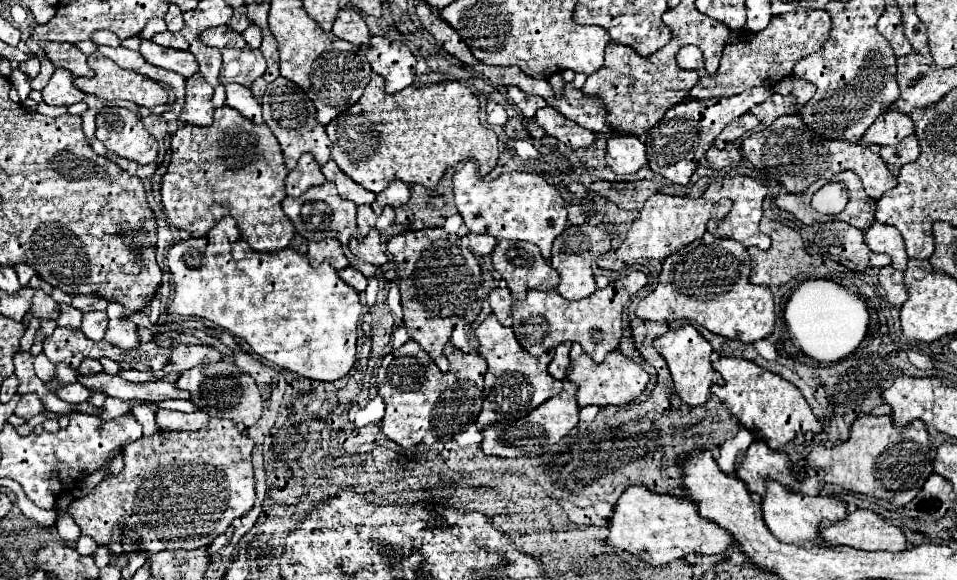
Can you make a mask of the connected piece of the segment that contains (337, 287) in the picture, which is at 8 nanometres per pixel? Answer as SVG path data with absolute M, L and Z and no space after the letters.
M223 217L205 237L173 245L167 253L167 267L175 285L169 305L171 313L209 319L217 327L245 339L263 359L307 379L335 381L347 375L353 367L361 317L359 293L351 285L345 285L331 265L311 267L307 257L291 247L277 253L257 253L241 239L233 217Z

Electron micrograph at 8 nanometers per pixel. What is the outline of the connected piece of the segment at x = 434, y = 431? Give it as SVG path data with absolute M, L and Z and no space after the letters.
M407 341L381 361L377 371L377 391L387 405L381 429L387 439L405 449L421 443L427 435L443 439L465 431L463 421L475 421L475 411L461 413L459 409L477 409L477 415L481 411L483 375L487 371L485 359L477 351L463 353L453 345L445 347L445 355L451 361L451 369L447 373L441 373L433 359L415 341Z

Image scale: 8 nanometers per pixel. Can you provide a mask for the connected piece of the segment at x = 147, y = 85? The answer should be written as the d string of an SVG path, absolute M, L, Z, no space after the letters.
M95 51L93 55L89 55L89 67L95 71L95 77L91 79L85 79L85 77L75 77L75 85L83 91L83 93L91 93L103 101L113 101L113 99L127 99L127 101L133 101L141 107L149 107L153 109L155 105L161 105L161 103L167 103L167 91L163 89L161 83L145 77L145 75L139 75L139 73L133 73L133 71L127 71L127 69L121 69L115 61L111 61L109 57L101 55L99 51Z

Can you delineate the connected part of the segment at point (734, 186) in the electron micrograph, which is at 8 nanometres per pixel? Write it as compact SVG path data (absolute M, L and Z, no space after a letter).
M735 175L735 177L723 179L723 181L713 181L713 183L705 189L701 197L713 201L713 203L725 205L725 207L727 207L725 214L727 215L727 213L729 213L729 215L727 215L725 219L713 219L713 221L709 221L707 231L713 233L715 237L731 237L731 239L743 243L745 247L755 245L755 247L759 247L759 249L769 249L771 239L769 239L765 233L759 231L759 221L761 221L761 215L763 215L761 203L763 203L765 195L767 195L767 189L765 189L759 181L755 181L755 179L747 177L747 175Z

